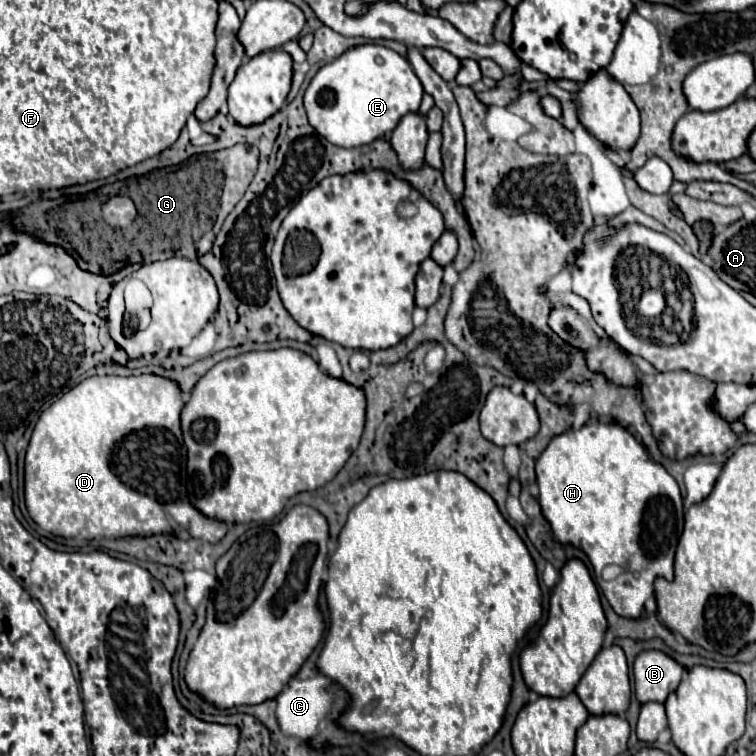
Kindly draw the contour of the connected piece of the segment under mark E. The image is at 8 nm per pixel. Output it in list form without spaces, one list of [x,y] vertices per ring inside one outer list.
[[[362,44],[318,70],[304,94],[304,108],[320,136],[342,148],[356,148],[390,134],[404,114],[418,112],[422,96],[422,84],[406,58],[380,44]]]

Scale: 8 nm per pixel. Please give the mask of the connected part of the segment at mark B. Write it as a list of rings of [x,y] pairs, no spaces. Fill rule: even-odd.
[[[658,650],[642,652],[634,662],[634,686],[640,704],[660,702],[664,704],[668,694],[676,690],[684,668]]]

